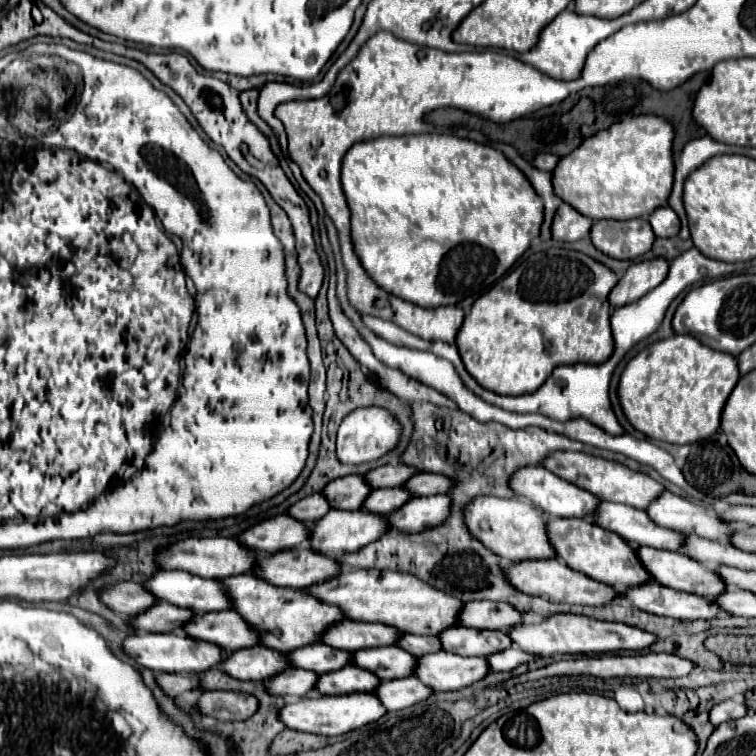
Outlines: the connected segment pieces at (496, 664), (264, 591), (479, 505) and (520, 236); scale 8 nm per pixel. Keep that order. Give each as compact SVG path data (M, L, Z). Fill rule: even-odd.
M513 647L513 649L505 649L505 653L495 653L493 657L489 657L489 663L493 665L493 671L511 671L523 663L531 663L537 659L541 657L521 651L519 647Z
M253 573L227 577L223 581L229 585L229 593L237 597L237 611L261 633L261 645L279 649L281 653L291 653L299 647L321 643L321 637L331 625L347 619L343 609L315 599L307 589L277 587Z
M477 497L465 511L465 523L469 531L479 537L479 541L493 549L499 557L521 563L521 561L541 561L557 557L555 549L547 535L547 519L525 497L513 497L513 499L497 499L497 497Z
M405 135L405 137L379 137L371 141L363 141L353 145L345 155L341 167L341 185L345 185L345 197L351 209L351 237L355 241L355 253L359 255L365 271L373 275L387 293L393 293L405 301L417 303L421 307L441 307L441 305L457 305L467 297L477 297L479 293L489 291L511 267L513 263L529 249L531 239L539 237L543 225L543 201L525 177L521 169L517 169L501 151L469 141L453 135Z

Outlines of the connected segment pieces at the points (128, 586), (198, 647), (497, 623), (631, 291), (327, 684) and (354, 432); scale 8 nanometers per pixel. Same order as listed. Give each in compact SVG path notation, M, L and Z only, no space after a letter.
M129 581L129 583L109 585L101 593L101 601L115 613L121 613L127 617L137 617L143 611L147 611L149 607L153 607L157 603L157 597L151 591L143 589L143 585Z
M141 633L141 635L129 635L125 639L125 651L143 667L153 671L165 671L165 673L187 673L197 675L203 673L219 663L223 663L223 649L209 641L199 641L189 637L187 633Z
M469 601L461 613L461 625L475 629L511 629L523 623L523 613L509 603Z
M663 257L647 259L629 267L627 273L619 279L617 287L613 287L613 291L609 293L611 307L617 309L621 305L629 305L641 299L643 295L653 291L657 285L661 285L667 273L669 273L669 261Z
M345 665L337 673L323 673L321 681L317 681L317 689L321 695L335 693L355 693L365 691L371 693L381 685L381 679L367 669L357 669L357 665Z
M359 407L359 409L351 411L349 415L345 415L339 425L337 457L341 463L347 463L347 465L361 465L361 463L377 461L397 447L397 443L401 441L401 435L403 435L401 423L387 409Z

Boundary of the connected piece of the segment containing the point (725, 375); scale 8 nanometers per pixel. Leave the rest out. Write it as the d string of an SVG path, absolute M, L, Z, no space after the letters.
M673 335L645 347L627 363L619 381L619 401L629 423L641 433L659 441L687 445L699 439L707 439L719 429L725 401L729 399L739 379L741 373L735 355L715 351L691 335Z

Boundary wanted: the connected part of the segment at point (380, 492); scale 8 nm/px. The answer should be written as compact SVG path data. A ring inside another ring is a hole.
M391 487L391 489L375 489L369 495L369 501L365 501L363 509L373 509L373 513L393 513L399 507L403 507L413 495L405 487Z

